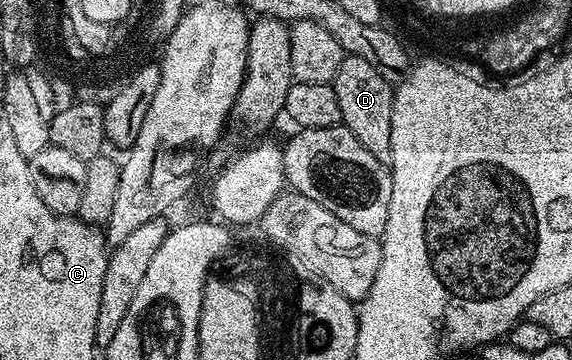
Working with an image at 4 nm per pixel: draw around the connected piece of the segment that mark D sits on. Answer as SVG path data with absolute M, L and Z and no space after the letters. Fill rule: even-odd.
M348 54L341 61L333 80L337 105L341 105L341 123L355 134L357 141L387 161L391 158L391 118L393 117L393 87L387 84L386 74L374 62Z

